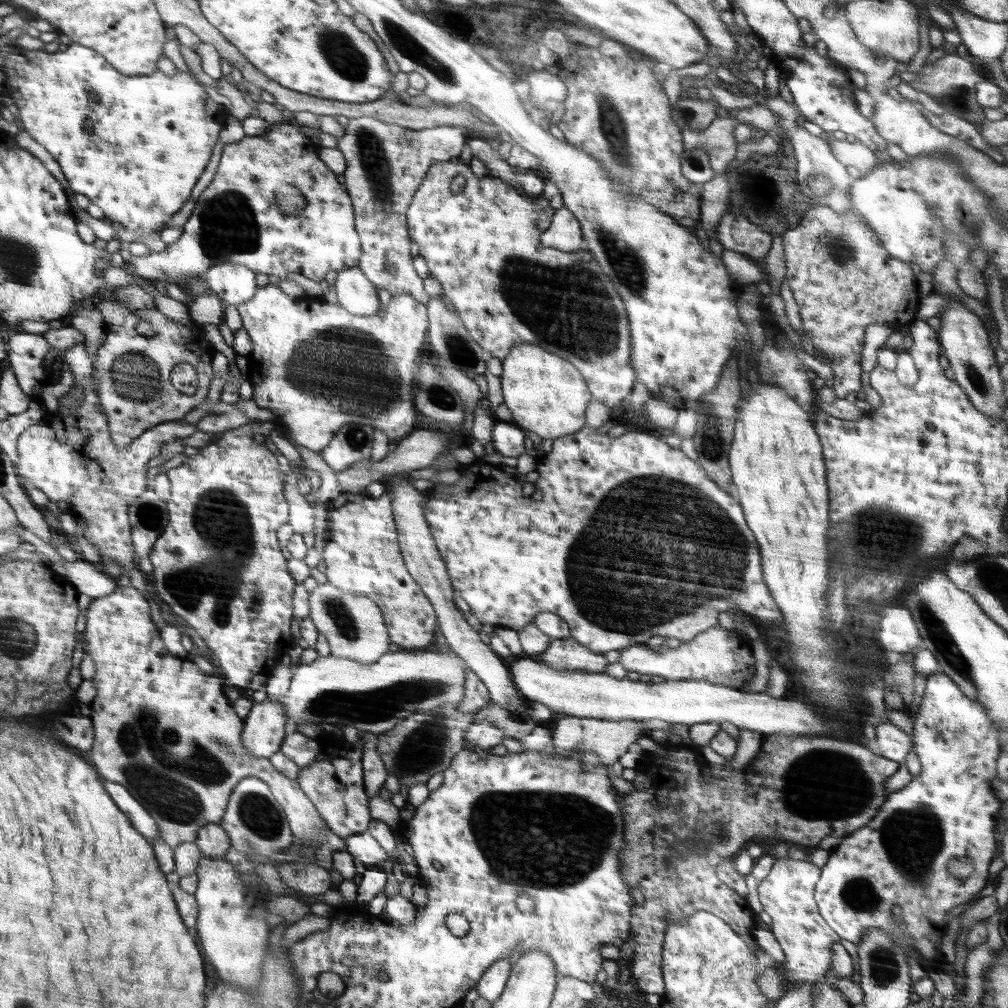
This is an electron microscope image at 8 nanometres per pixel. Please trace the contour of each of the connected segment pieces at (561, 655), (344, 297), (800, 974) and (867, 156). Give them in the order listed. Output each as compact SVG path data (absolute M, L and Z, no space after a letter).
M570 636L565 639L553 639L547 650L537 658L554 670L602 672L610 664L604 655L590 651Z
M348 267L337 272L337 279L331 287L337 294L338 303L356 316L376 315L380 302L375 284L360 267Z
M792 846L787 854L776 858L770 873L758 888L762 908L772 917L772 929L769 933L778 940L785 954L786 964L782 976L786 992L802 983L822 981L826 972L832 968L832 944L840 941L837 932L828 927L816 905L814 893L821 878L821 869L803 862L811 851L810 847Z
M828 139L831 153L836 157L838 162L844 166L856 166L858 170L862 170L862 174L866 174L875 164L880 164L881 160L872 154L865 144L860 141L848 142L847 140Z

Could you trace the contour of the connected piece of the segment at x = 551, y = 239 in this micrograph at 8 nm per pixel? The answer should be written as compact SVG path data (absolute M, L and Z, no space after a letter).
M564 207L553 214L551 225L541 234L544 247L566 252L579 251L582 240L579 220Z

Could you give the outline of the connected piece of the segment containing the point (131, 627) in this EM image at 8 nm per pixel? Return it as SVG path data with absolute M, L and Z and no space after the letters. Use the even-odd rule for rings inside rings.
M117 585L108 596L88 600L83 626L84 651L96 666L92 679L98 684L89 714L94 729L94 744L90 749L92 764L96 765L100 776L124 784L124 788L132 788L132 792L140 796L140 804L148 804L148 812L160 820L159 836L166 845L174 850L183 842L195 842L206 822L219 822L223 818L236 784L248 776L257 776L267 781L276 800L283 805L289 827L302 844L298 850L300 856L305 856L304 845L309 844L314 850L316 864L328 870L333 867L333 856L340 850L345 851L346 840L324 824L315 804L296 780L284 776L269 759L248 752L242 735L242 726L246 724L236 716L228 698L224 704L220 678L202 674L192 661L168 654L158 628L150 620L148 602L134 585ZM314 841L318 842L317 848L312 845Z

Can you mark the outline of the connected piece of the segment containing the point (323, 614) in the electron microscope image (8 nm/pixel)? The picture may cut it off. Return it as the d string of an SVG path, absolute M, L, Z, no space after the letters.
M329 582L318 584L309 592L309 619L329 644L330 655L360 664L378 662L389 653L390 639L380 607L371 597L342 592Z

